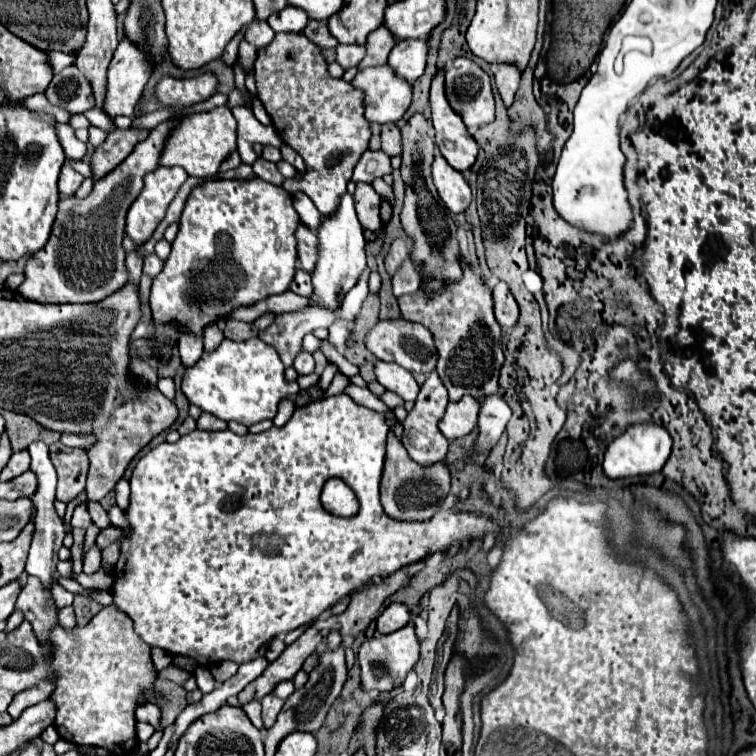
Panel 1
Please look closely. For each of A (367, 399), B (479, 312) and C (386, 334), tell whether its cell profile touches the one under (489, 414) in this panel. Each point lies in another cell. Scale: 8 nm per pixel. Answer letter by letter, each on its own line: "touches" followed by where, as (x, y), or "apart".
A: apart
B: touches (488, 395)
C: apart

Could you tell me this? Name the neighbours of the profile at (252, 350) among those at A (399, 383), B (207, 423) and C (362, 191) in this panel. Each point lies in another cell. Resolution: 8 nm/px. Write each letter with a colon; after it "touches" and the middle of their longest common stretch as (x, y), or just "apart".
A: apart
B: touches (215, 416)
C: apart

